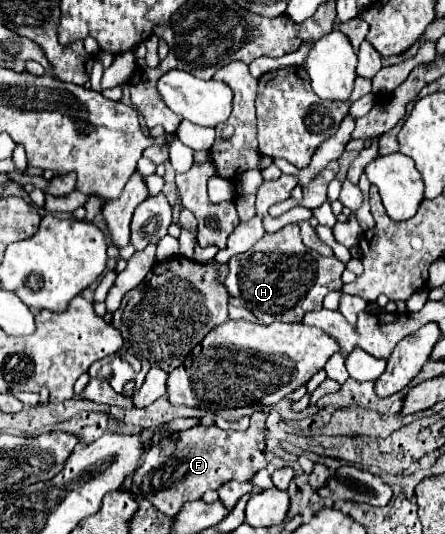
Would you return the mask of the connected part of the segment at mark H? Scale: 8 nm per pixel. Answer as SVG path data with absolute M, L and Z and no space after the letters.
M299 223L285 225L277 233L263 235L249 251L231 257L223 287L265 325L273 321L301 321L305 313L321 309L327 293L341 289L345 265L337 257L323 257L303 245Z

